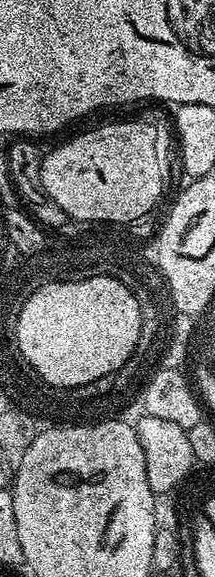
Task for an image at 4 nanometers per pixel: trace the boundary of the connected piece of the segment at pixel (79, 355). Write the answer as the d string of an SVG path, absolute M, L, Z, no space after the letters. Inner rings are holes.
M98 277L83 281L59 280L54 289L32 295L24 303L17 320L19 350L48 384L72 389L79 385L92 384L102 378L109 378L122 368L126 361L135 356L138 336L141 333L141 311L129 287L118 289L114 281L101 281Z

